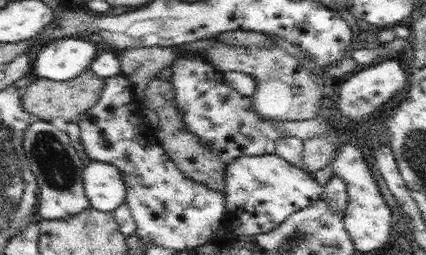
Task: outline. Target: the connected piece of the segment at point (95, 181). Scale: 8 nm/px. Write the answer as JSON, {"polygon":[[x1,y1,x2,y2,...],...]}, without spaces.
{"polygon":[[88,160,83,171,83,182,92,208,113,212,125,203,126,182,114,164]]}

